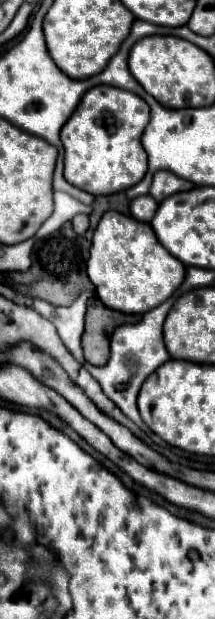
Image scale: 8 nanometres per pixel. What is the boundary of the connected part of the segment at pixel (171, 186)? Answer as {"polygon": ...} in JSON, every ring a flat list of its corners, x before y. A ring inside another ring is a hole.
{"polygon":[[156,171,154,173,154,181,150,187,150,195,160,203,166,197,178,193,178,191,190,191,194,185,182,177,176,177,170,171]]}

